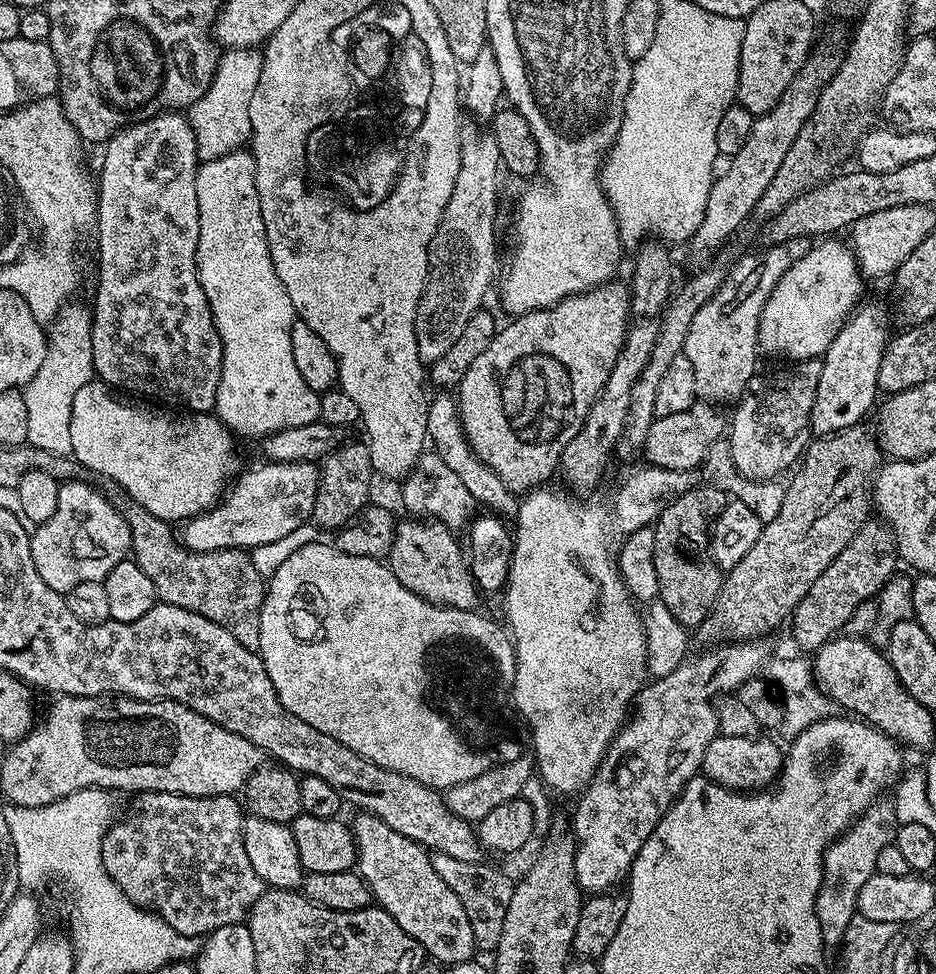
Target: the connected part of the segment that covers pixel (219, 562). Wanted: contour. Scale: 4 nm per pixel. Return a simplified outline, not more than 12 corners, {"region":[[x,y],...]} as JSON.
{"region":[[125,499],[157,601],[259,649],[265,577],[243,548],[192,552]]}

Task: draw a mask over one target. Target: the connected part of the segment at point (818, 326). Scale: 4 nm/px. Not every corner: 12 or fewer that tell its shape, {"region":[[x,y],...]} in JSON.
{"region":[[840,238],[782,274],[759,347],[823,357],[865,277]]}

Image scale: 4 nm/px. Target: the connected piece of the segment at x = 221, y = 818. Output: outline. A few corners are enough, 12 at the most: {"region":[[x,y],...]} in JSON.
{"region":[[142,792],[106,874],[178,934],[241,923],[266,885],[235,795]]}

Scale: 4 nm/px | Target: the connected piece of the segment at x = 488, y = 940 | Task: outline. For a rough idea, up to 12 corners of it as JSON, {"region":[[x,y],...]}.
{"region":[[432,852],[477,949],[495,953],[513,881],[485,862]]}

